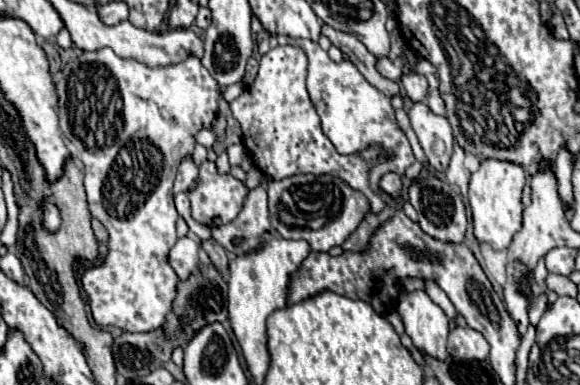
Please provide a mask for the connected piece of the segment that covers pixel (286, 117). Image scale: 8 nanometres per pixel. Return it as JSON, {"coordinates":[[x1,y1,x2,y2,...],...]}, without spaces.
{"coordinates":[[277,46,261,56,255,82,229,104,233,118,241,124,245,150,253,158,253,164,273,180,283,180,295,174,331,174,363,192,371,202,373,214,381,212,385,202,371,192,367,170,371,170,371,162,375,162,383,150,375,146,375,150,363,150,363,154,339,154,321,130,319,114,305,90,305,78,307,56,299,46]]}

